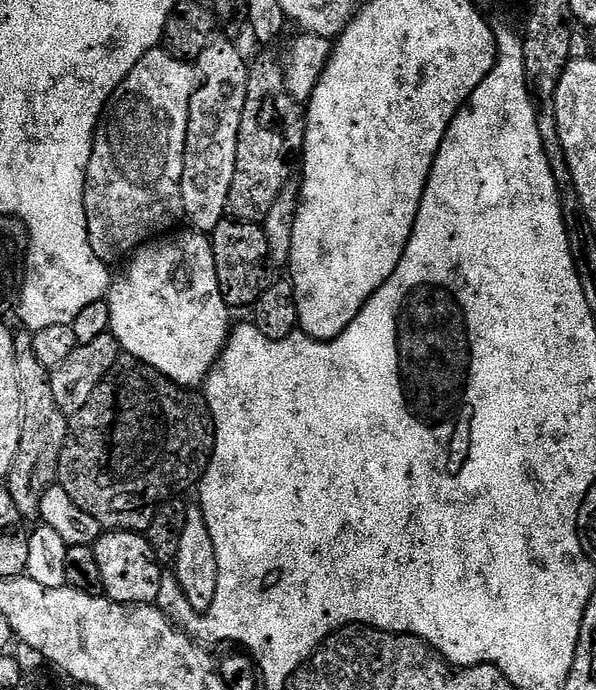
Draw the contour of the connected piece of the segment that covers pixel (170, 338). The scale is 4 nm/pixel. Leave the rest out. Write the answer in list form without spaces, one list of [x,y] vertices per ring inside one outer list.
[[[187,231],[165,234],[149,240],[147,244],[141,244],[127,257],[120,277],[111,281],[106,305],[108,304],[108,316],[112,319],[110,331],[121,349],[125,353],[143,357],[148,365],[163,369],[168,378],[174,378],[175,382],[189,388],[205,376],[206,370],[213,366],[228,343],[230,309],[218,286],[211,239],[205,233]]]

